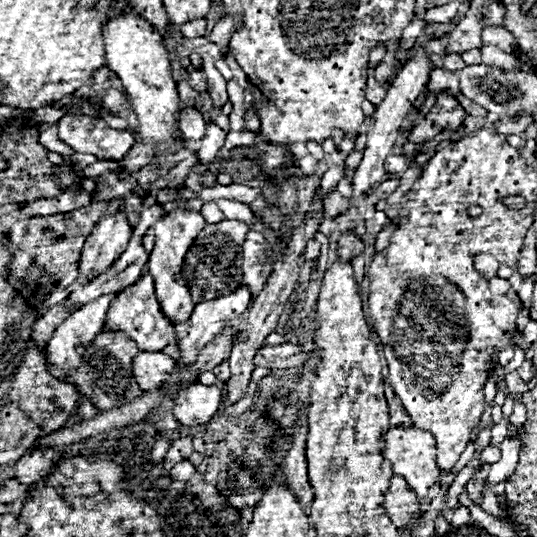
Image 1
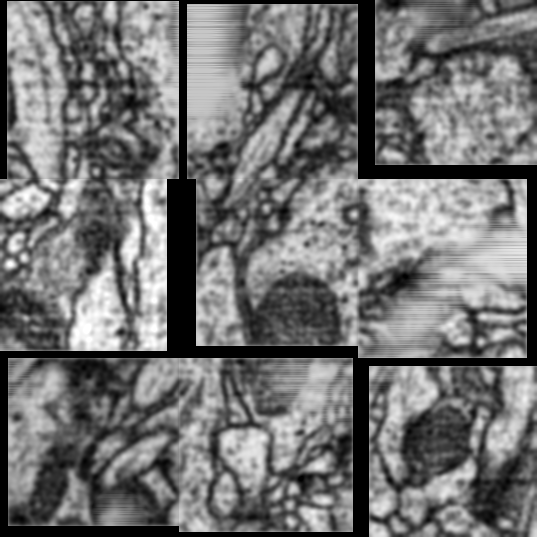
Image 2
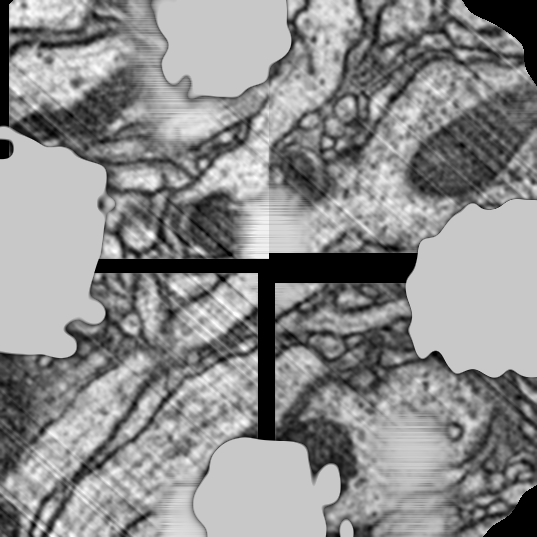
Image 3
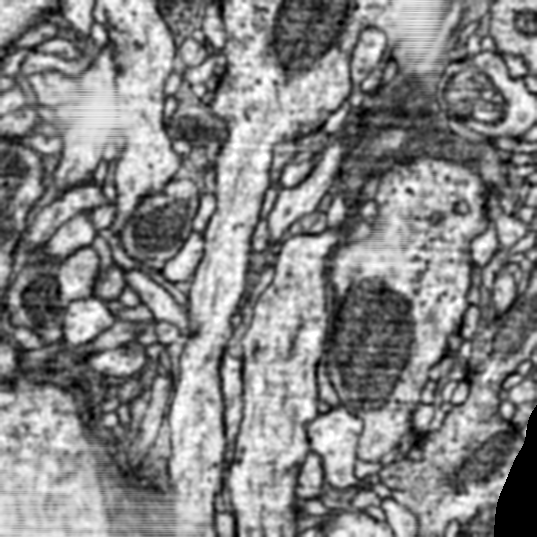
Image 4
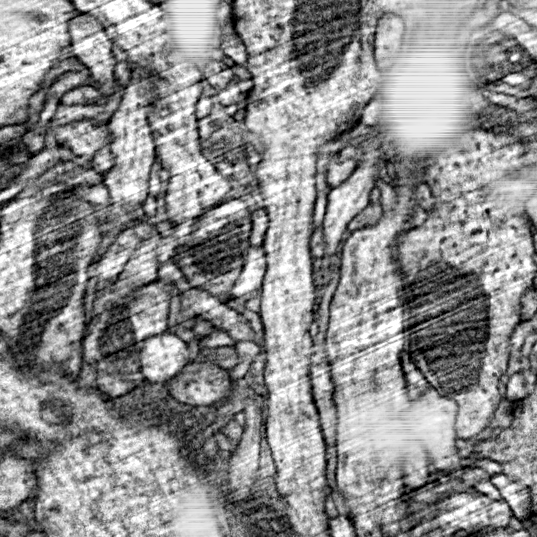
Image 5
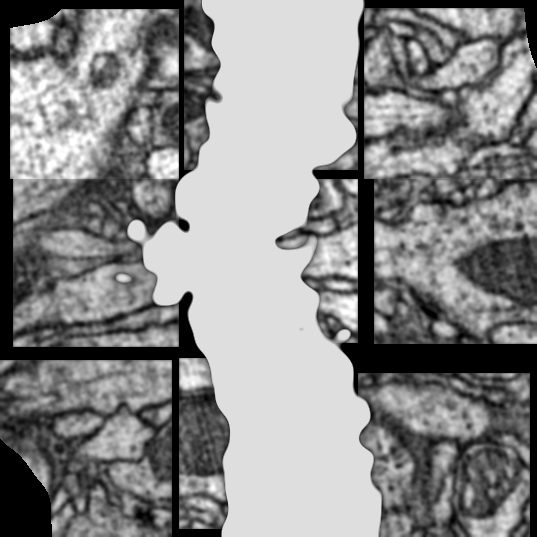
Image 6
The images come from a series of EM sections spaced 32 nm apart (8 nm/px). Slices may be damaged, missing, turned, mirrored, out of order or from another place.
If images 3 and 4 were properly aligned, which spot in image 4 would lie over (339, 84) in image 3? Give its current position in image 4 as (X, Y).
(170, 38)

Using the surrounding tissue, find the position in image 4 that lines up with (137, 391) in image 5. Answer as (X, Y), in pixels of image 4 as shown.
(52, 348)

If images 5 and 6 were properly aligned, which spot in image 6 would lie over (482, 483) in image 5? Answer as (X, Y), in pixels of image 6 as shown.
(63, 494)

